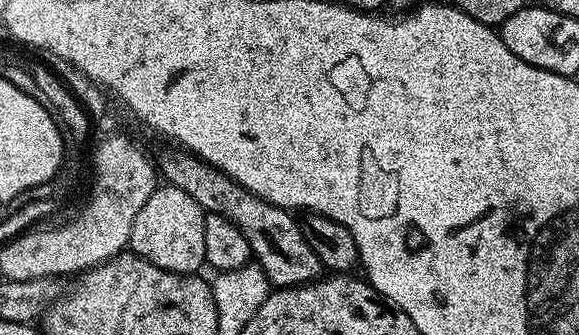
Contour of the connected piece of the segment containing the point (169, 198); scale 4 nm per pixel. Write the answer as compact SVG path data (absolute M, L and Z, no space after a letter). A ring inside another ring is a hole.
M169 185L155 186L152 197L144 201L136 221L132 221L129 250L144 261L160 269L168 269L177 275L192 275L203 270L206 262L204 253L204 221L207 212L203 211L184 189Z

